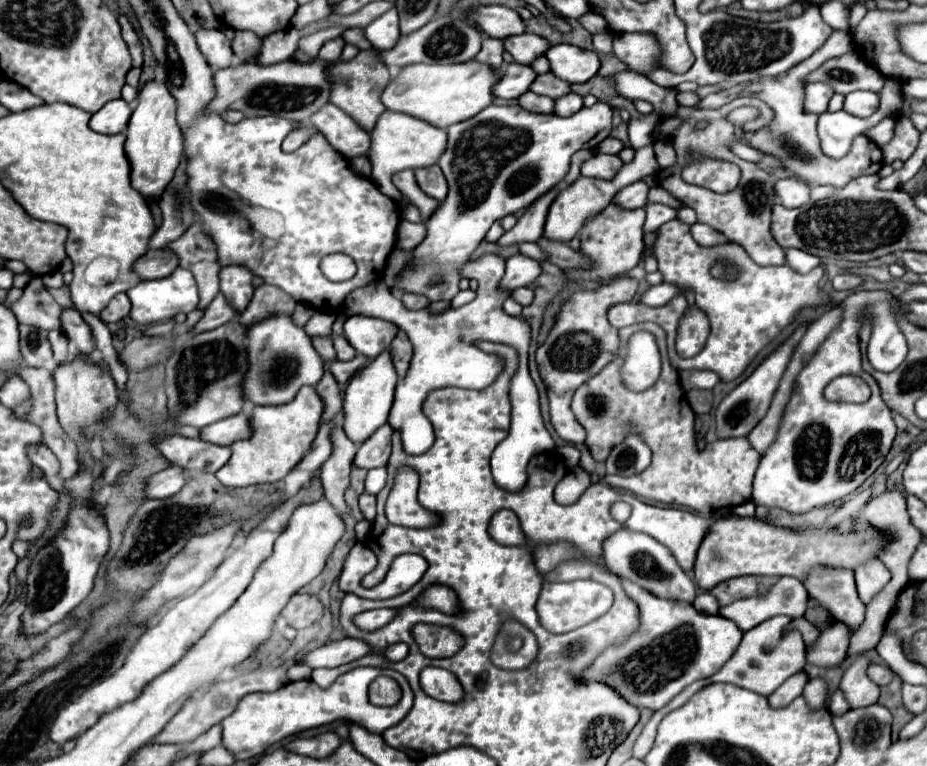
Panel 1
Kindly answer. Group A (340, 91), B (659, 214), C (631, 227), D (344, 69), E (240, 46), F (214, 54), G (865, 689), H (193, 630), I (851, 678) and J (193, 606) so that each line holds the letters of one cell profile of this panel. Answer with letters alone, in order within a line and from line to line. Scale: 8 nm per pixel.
A D
B
C
E
F
G I
H J

